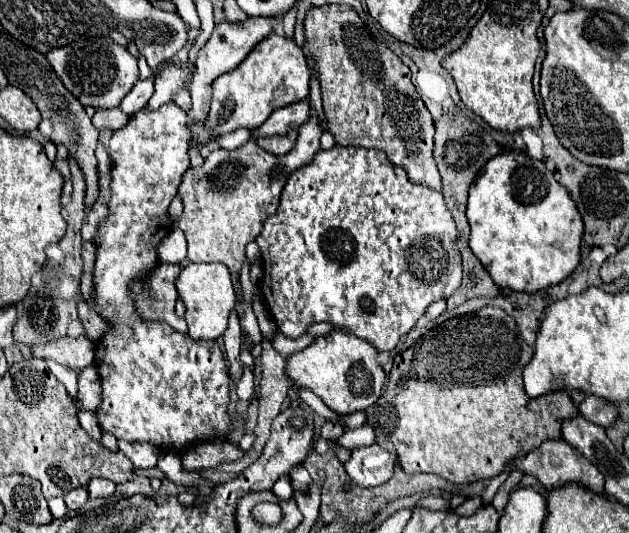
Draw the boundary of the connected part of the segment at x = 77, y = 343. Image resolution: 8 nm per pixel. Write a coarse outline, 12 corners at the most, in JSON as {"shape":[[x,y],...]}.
{"shape":[[83,334],[49,346],[33,346],[37,358],[51,358],[73,372],[93,364],[95,344]]}

